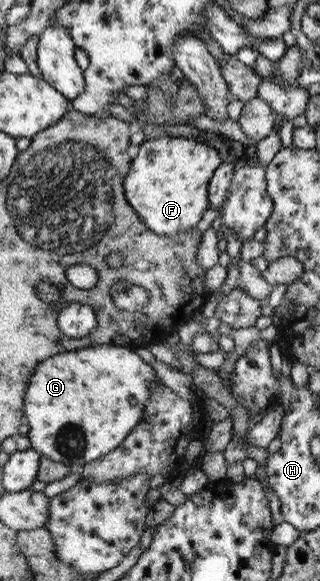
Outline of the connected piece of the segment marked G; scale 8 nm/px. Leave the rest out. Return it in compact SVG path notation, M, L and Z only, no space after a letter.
M102 345L99 348L85 348L85 350L75 350L75 352L67 352L67 354L59 354L49 358L47 362L43 362L43 366L39 366L35 378L31 380L31 390L27 390L27 410L26 418L30 426L30 437L33 441L35 450L38 450L42 455L48 456L57 462L71 464L75 469L82 468L85 464L94 460L106 457L107 453L118 448L130 433L137 428L139 421L145 416L146 404L151 398L153 387L158 382L158 377L155 375L155 370L151 365L143 362L135 352L125 347L116 347L111 345Z

